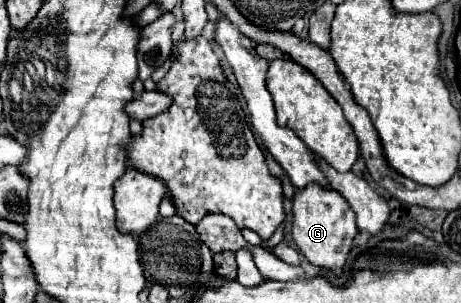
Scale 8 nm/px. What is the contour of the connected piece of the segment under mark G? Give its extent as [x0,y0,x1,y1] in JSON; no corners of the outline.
[291,184,359,270]

